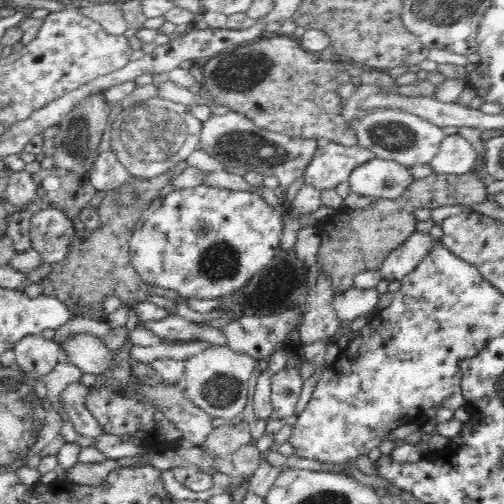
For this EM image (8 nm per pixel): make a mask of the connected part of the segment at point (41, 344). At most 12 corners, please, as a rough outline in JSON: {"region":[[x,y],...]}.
{"region":[[42,334],[26,335],[12,349],[21,373],[46,376],[61,350]]}

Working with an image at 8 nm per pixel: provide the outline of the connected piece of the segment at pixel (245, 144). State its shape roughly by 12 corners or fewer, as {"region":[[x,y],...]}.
{"region":[[243,114],[201,122],[199,150],[284,192],[319,147],[258,130]]}

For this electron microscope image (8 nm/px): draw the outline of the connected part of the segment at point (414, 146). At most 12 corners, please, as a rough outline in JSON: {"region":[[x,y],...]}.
{"region":[[379,106],[347,122],[357,145],[428,165],[445,135],[412,111]]}

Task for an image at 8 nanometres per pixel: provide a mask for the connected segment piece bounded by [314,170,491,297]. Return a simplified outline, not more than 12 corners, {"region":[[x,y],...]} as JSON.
{"region":[[470,170],[315,222],[332,295],[416,231],[416,208],[491,199]]}

